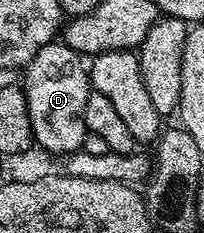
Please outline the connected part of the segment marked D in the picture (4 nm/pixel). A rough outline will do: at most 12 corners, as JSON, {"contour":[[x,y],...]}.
{"contour":[[63,42],[23,69],[35,143],[81,151],[90,72]]}

